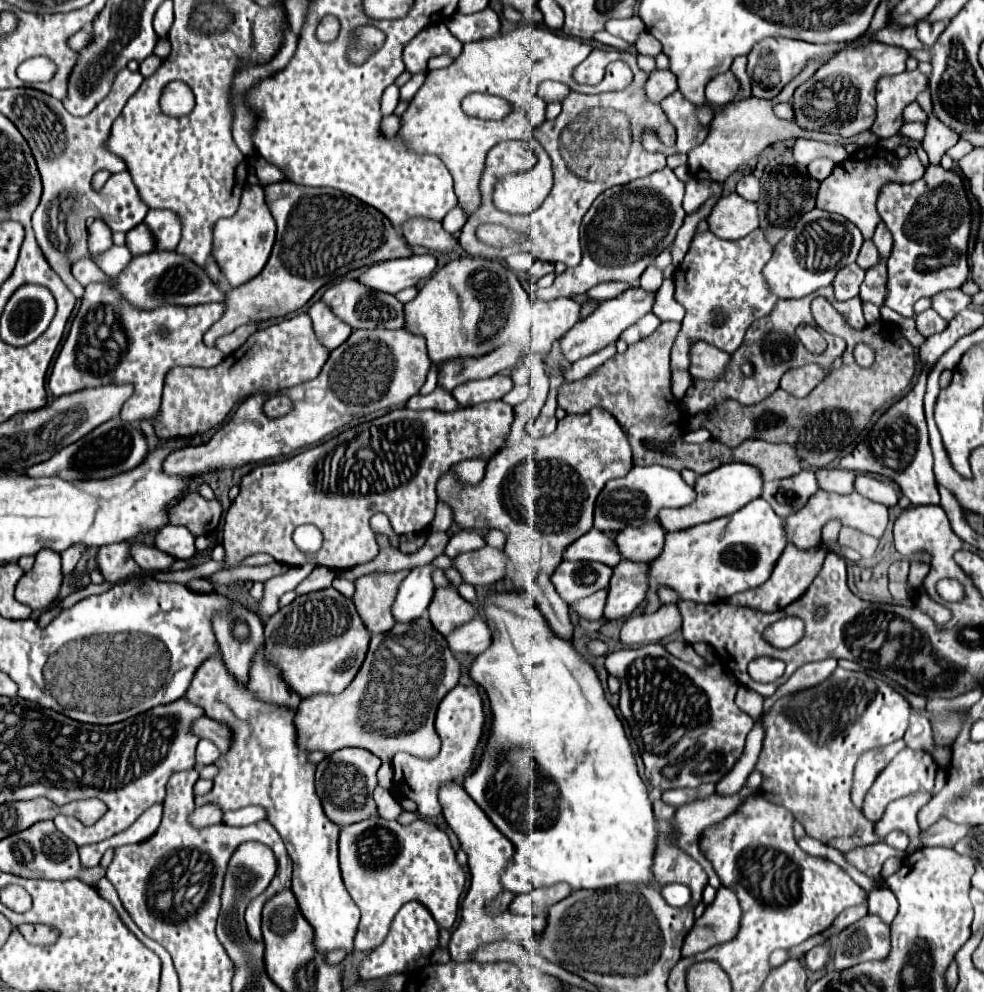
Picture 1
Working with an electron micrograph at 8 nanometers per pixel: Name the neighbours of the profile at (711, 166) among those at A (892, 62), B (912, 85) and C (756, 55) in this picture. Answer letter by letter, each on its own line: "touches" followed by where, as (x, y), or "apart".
A: touches (829, 132)
B: touches (874, 133)
C: touches (788, 82)

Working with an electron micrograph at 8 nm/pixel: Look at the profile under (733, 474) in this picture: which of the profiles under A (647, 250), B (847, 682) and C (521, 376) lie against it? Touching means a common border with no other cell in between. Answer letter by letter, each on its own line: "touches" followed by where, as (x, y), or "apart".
A: apart
B: apart
C: apart

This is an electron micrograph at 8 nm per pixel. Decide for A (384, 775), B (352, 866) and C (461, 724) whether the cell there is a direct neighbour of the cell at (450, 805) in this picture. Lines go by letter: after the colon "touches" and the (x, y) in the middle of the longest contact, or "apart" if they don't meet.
A: apart
B: touches (460, 901)
C: touches (440, 790)

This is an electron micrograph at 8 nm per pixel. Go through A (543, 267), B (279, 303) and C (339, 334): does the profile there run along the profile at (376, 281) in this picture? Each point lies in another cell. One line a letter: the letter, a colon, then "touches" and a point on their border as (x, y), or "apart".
A: apart
B: touches (391, 259)
C: apart

